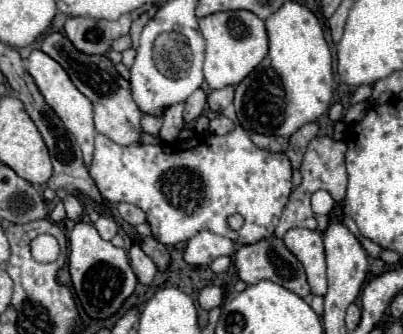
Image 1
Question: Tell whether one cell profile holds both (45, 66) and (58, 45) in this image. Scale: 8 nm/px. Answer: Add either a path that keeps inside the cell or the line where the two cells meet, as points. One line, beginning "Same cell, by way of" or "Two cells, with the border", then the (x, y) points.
Two cells, with the border (37, 47), (64, 68), (69, 79), (72, 80), (72, 84), (93, 104), (95, 129)

